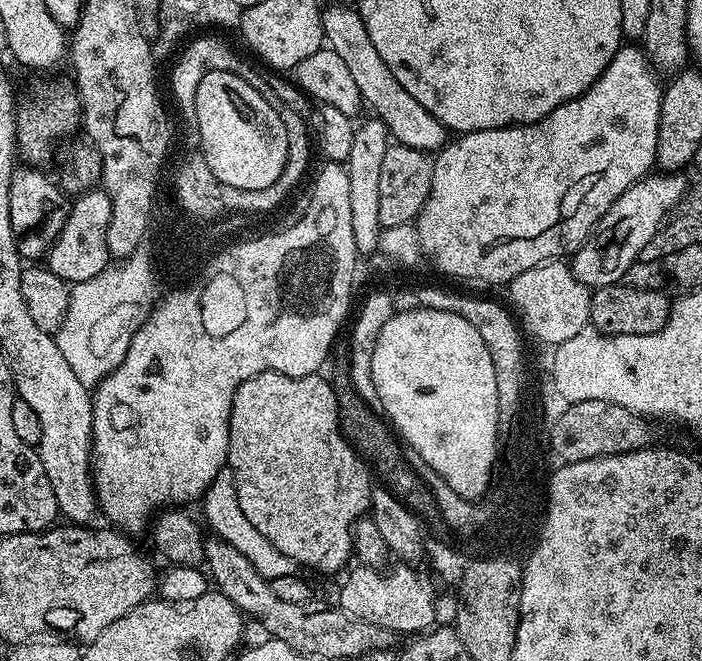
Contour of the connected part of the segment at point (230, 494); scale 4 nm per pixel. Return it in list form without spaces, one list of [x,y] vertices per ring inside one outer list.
[[[224,467],[218,474],[218,478],[214,478],[212,485],[205,490],[202,497],[202,505],[204,504],[204,516],[208,519],[208,524],[213,528],[215,535],[221,540],[225,540],[234,546],[234,550],[238,550],[246,556],[250,563],[254,566],[254,570],[258,570],[258,574],[265,580],[271,582],[282,575],[290,575],[297,571],[298,565],[290,558],[286,558],[286,554],[282,554],[282,550],[274,547],[263,534],[260,533],[249,520],[242,510],[242,506],[238,506],[238,490],[236,489],[236,473],[229,467]]]

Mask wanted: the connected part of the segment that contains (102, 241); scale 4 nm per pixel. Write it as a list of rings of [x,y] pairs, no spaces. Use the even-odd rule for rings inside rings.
[[[103,187],[90,190],[71,201],[66,218],[66,226],[58,234],[46,257],[46,266],[58,278],[68,281],[69,285],[86,282],[94,274],[103,272],[109,267],[110,257],[106,244],[106,232],[110,226],[110,198]]]

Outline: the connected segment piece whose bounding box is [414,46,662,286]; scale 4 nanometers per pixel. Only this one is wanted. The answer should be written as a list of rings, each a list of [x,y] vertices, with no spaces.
[[[621,46],[614,54],[614,58],[606,66],[606,70],[594,82],[594,86],[590,86],[590,90],[586,90],[578,98],[574,98],[570,102],[566,102],[562,106],[558,106],[550,114],[546,114],[540,120],[533,120],[530,124],[509,124],[507,128],[491,128],[490,130],[478,130],[477,132],[465,132],[457,135],[455,138],[449,139],[444,147],[440,149],[438,155],[433,159],[434,178],[430,182],[430,194],[426,198],[424,208],[420,215],[416,217],[414,223],[418,230],[418,238],[424,247],[424,256],[432,259],[432,264],[440,272],[445,272],[448,276],[457,276],[460,280],[481,280],[484,284],[500,284],[506,286],[514,278],[518,278],[518,274],[522,274],[522,270],[530,270],[539,264],[545,264],[548,260],[557,258],[571,257],[577,249],[582,246],[582,242],[586,242],[586,238],[592,232],[593,226],[602,218],[602,214],[606,214],[606,210],[610,210],[610,206],[614,206],[614,202],[618,202],[618,198],[622,194],[626,194],[626,190],[630,190],[630,186],[634,186],[634,182],[643,180],[645,176],[653,171],[656,164],[656,151],[658,150],[658,130],[660,129],[660,98],[662,95],[662,80],[655,68],[649,62],[648,57],[644,55],[643,47],[628,48]]]

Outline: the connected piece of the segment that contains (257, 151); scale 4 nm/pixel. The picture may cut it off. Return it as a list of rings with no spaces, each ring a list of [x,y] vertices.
[[[208,72],[198,85],[195,131],[201,134],[206,164],[219,182],[238,190],[266,190],[286,166],[287,136],[280,109],[242,78],[226,72]]]

